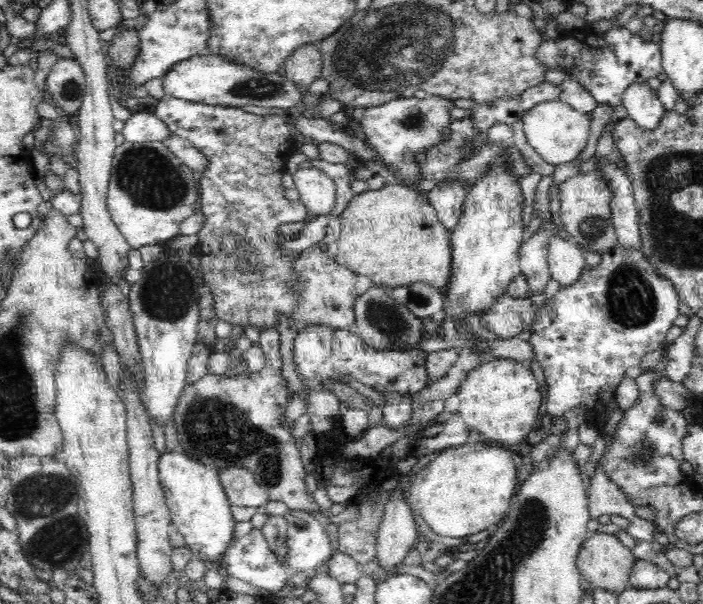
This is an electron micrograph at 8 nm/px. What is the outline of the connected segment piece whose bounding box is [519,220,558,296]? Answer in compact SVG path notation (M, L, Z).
M552 220L548 224L548 227L542 224L540 230L522 243L519 250L520 270L528 281L531 296L543 293L551 279L547 263L547 238L557 235L558 226Z

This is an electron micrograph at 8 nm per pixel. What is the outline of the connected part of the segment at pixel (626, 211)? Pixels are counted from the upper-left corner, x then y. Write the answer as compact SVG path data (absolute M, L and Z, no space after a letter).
M599 157L598 164L598 169L612 185L613 200L609 205L617 243L626 249L641 250L643 241L639 232L638 208L635 205L631 180L620 167L616 169L616 165L604 157Z

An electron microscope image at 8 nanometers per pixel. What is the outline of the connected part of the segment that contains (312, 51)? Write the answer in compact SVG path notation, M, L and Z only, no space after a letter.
M316 42L300 46L286 58L282 73L300 86L311 85L321 78L323 56Z

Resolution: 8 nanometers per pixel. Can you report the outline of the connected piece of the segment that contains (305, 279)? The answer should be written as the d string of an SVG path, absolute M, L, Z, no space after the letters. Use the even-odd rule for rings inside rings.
M312 245L298 254L290 262L293 273L283 280L295 301L291 316L300 325L322 325L336 329L351 329L355 324L354 301L356 293L356 273L338 260L337 253L328 253L318 245Z

